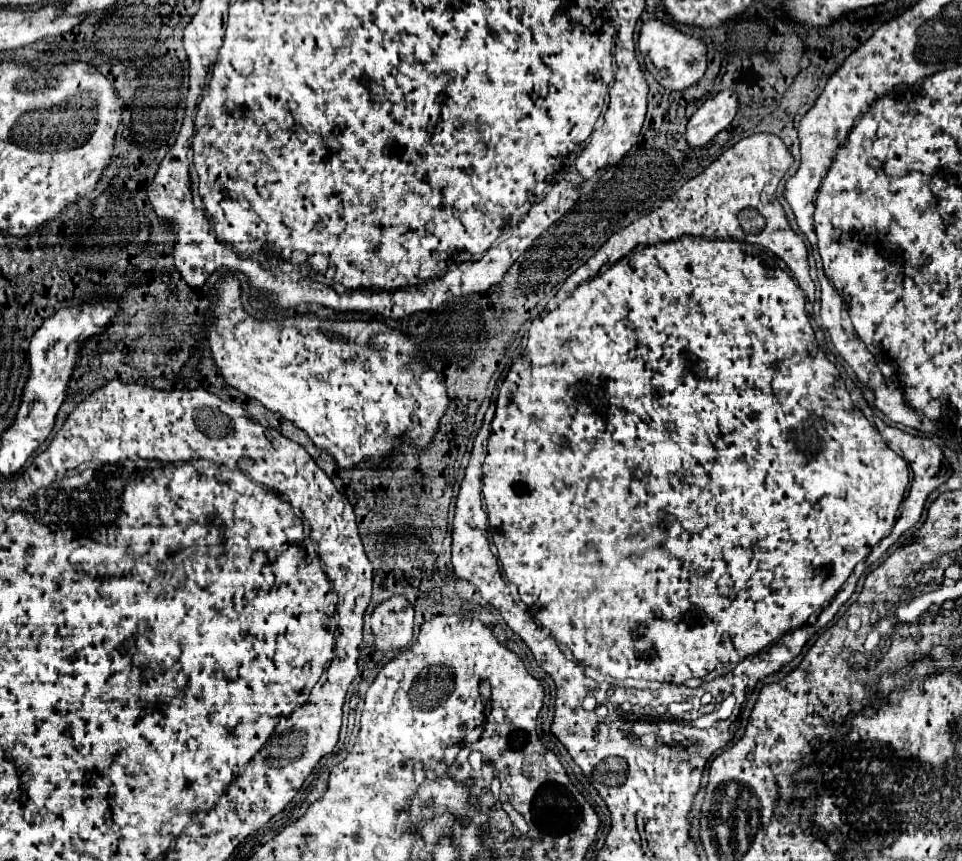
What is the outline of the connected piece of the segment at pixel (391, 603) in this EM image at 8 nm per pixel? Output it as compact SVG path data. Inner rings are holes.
M403 595L379 603L371 615L371 629L379 651L399 651L413 637L413 605Z

